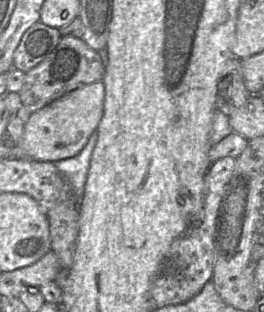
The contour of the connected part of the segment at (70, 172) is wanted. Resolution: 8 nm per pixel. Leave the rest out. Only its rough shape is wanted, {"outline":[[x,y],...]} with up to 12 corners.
{"outline":[[96,130],[74,157],[53,162],[79,202],[83,196]]}

